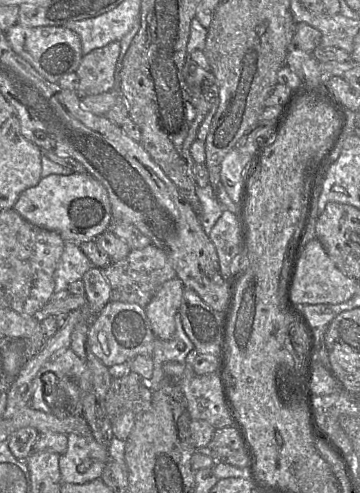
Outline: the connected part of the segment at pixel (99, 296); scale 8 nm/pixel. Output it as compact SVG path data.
M92 266L82 277L84 284L86 310L90 320L111 300L111 288L102 269Z

